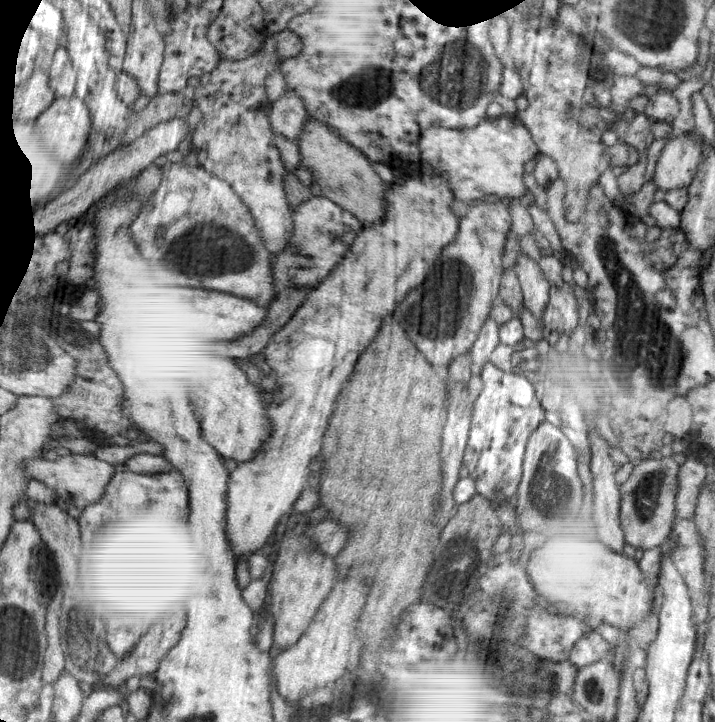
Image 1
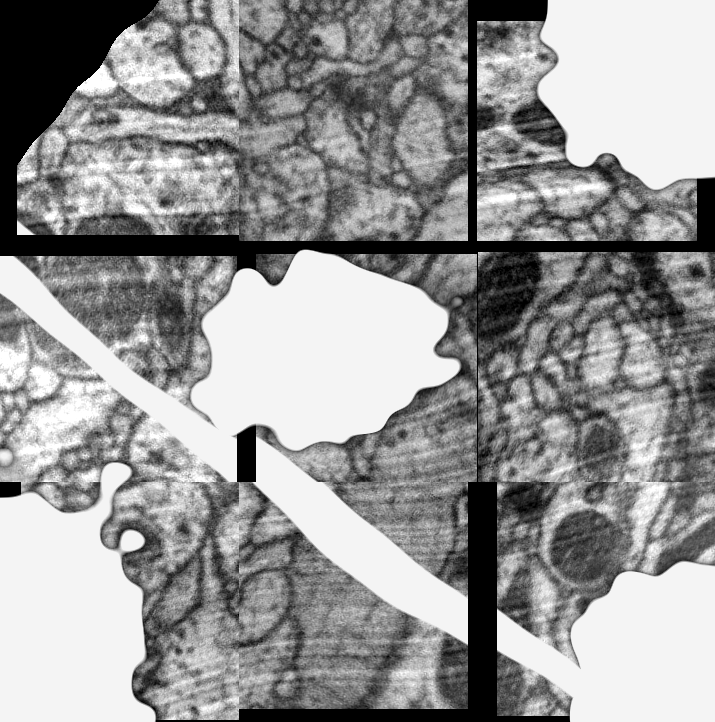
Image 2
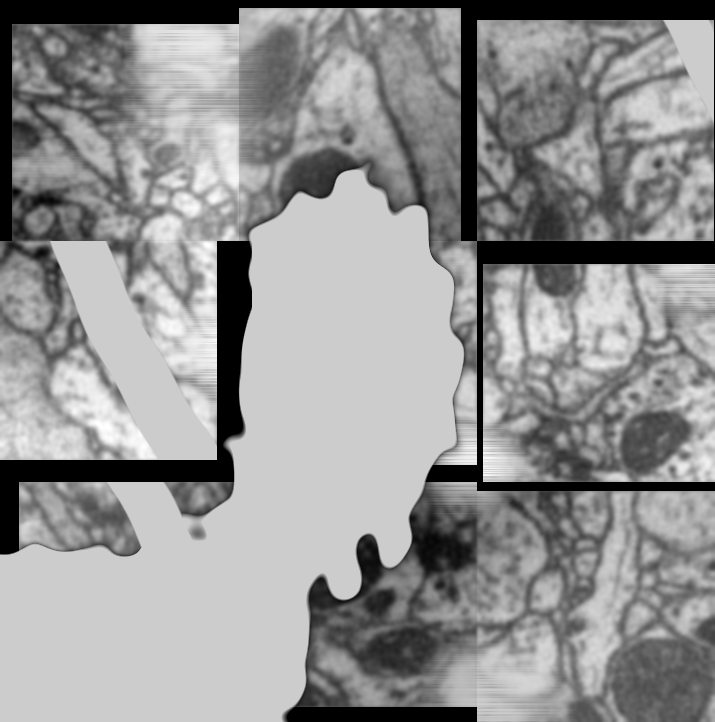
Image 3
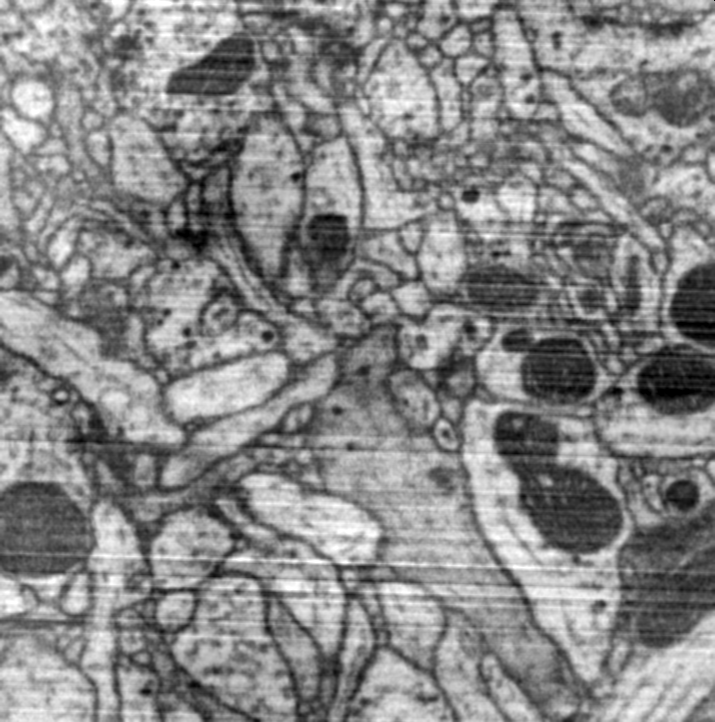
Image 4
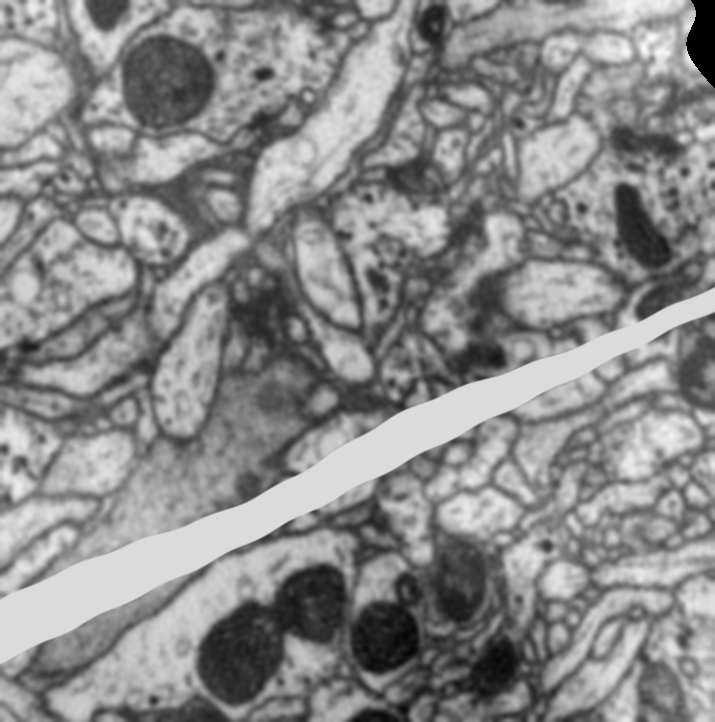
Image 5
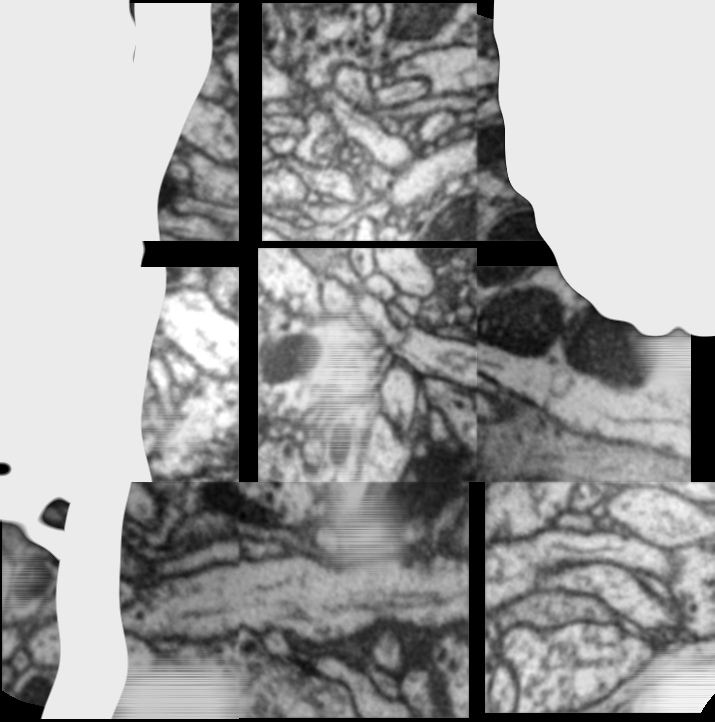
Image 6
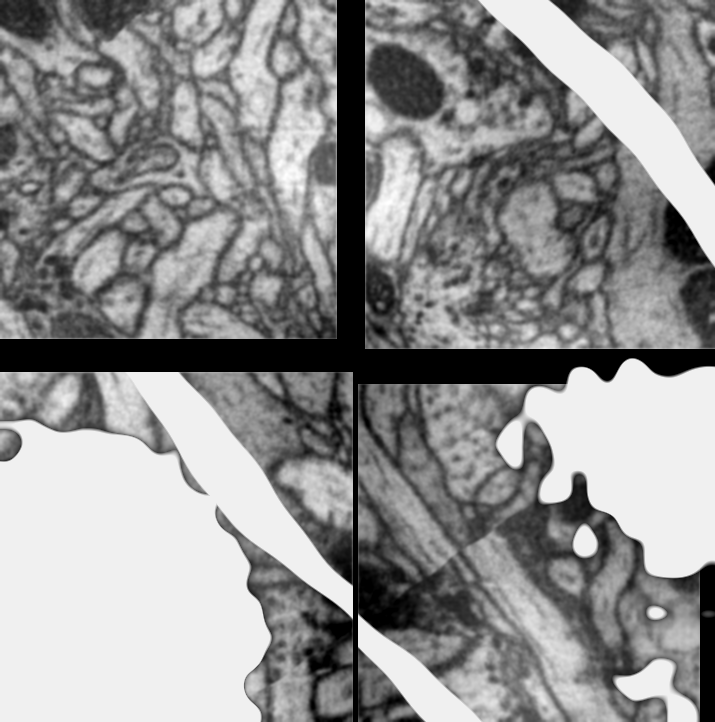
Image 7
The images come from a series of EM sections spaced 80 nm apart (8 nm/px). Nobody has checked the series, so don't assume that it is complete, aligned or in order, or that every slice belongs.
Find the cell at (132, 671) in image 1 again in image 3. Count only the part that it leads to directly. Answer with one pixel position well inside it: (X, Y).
(166, 251)

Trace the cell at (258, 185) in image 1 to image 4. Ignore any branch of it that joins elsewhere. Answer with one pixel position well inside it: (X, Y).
(111, 254)

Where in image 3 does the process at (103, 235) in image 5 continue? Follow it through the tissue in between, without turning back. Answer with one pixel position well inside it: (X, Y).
(547, 593)

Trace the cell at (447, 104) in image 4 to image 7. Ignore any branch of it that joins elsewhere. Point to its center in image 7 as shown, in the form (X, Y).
(184, 121)

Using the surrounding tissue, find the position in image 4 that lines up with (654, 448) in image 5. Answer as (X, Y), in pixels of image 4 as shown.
(404, 83)

